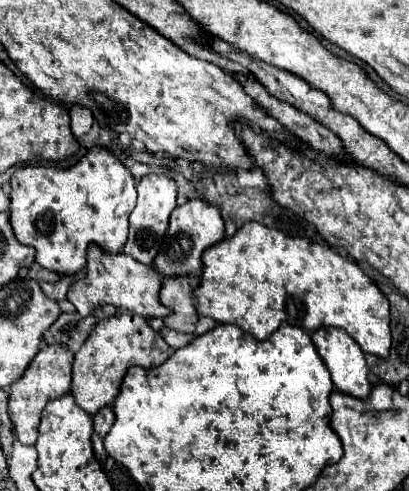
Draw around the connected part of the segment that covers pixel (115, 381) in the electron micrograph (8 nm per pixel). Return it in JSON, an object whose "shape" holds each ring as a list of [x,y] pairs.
{"shape":[[[120,313],[116,317],[104,319],[94,327],[86,343],[74,355],[74,377],[70,393],[74,395],[78,407],[82,407],[88,415],[96,415],[102,407],[110,405],[116,399],[118,387],[128,367],[138,365],[144,369],[152,369],[162,365],[168,355],[172,355],[172,349],[164,343],[160,333],[152,331],[152,327],[140,315]]]}

